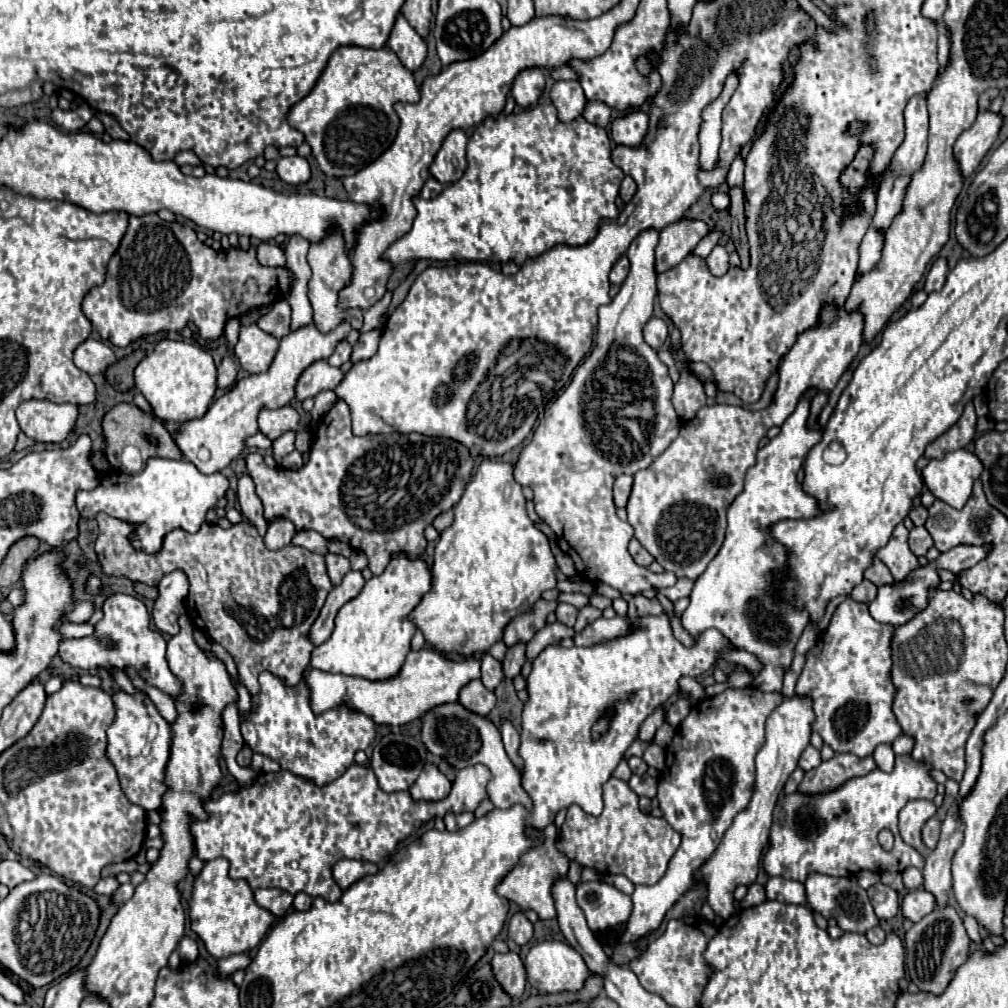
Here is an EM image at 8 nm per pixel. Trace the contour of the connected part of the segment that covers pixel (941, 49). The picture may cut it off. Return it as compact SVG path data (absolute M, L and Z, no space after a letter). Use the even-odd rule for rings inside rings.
M940 21L936 23L936 27L938 30L938 62L940 63L940 69L938 69L938 73L936 79L940 76L940 73L944 71L944 67L947 63L947 59L949 56L950 43L948 41L945 24Z

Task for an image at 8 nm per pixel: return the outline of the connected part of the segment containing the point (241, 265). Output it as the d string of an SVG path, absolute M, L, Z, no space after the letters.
M152 213L152 215L142 215L142 217L130 217L128 231L126 231L126 235L124 235L122 241L120 241L120 247L116 249L116 253L114 253L114 255L110 257L110 261L108 261L106 281L104 281L102 285L92 287L92 289L86 291L86 295L84 295L84 299L82 299L82 311L84 311L84 315L88 317L88 321L94 325L94 329L100 333L100 337L106 339L106 341L110 341L110 343L116 345L116 347L126 347L126 345L130 345L132 341L136 341L136 339L140 339L140 337L144 337L144 335L152 335L152 333L160 333L160 331L182 331L182 329L186 329L188 325L194 325L196 331L198 331L198 335L200 335L202 339L218 339L218 337L222 335L222 331L224 331L224 325L226 325L228 317L230 317L230 319L232 319L232 317L240 317L240 315L244 315L244 313L248 313L248 311L252 311L252 309L256 309L256 307L272 305L278 297L282 297L282 287L284 287L284 285L286 285L286 295L288 295L290 283L292 283L292 273L290 273L286 267L276 267L276 269L274 269L274 267L262 267L262 265L258 265L256 249L254 249L254 247L250 247L250 251L242 251L242 249L238 247L238 249L230 249L228 253L226 253L226 251L220 251L220 253L218 253L218 251L214 251L212 247L208 247L206 243L198 241L194 229L190 229L188 225L168 223L168 221L162 221L156 213Z

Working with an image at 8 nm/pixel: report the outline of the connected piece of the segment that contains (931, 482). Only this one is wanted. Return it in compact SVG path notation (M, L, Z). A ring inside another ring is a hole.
M958 449L946 453L942 459L930 459L922 469L922 477L936 499L946 501L954 509L962 509L982 469L982 461L972 451Z

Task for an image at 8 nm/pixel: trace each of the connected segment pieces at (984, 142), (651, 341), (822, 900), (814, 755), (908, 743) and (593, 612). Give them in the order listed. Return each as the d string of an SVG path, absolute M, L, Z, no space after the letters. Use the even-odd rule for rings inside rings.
M986 111L986 113L978 113L974 125L958 137L954 149L962 149L962 155L954 155L954 159L958 163L962 177L968 177L976 171L982 157L996 141L1000 127L1002 127L1000 115Z
M650 317L648 323L642 329L644 333L644 341L652 347L652 349L660 349L666 339L668 339L668 327L660 317Z
M812 873L806 877L804 881L804 889L806 889L806 903L812 911L824 915L826 919L834 917L840 925L840 929L844 931L854 931L854 933L866 933L868 929L878 925L878 917L870 905L870 899L866 895L866 891L858 885L856 877L830 877L830 875L820 875L820 873Z
M808 745L808 747L802 751L802 755L800 755L798 767L802 767L804 771L810 771L810 769L814 769L814 767L818 767L818 765L820 765L820 751L814 749L812 745Z
M910 735L906 737L898 737L894 743L892 743L892 749L894 753L912 753L912 747L914 747L914 739Z
M582 607L582 609L578 611L578 621L576 621L576 625L574 625L574 631L580 633L586 625L590 625L592 621L596 621L598 617L602 617L602 611L600 611L600 609L596 609L596 607Z

